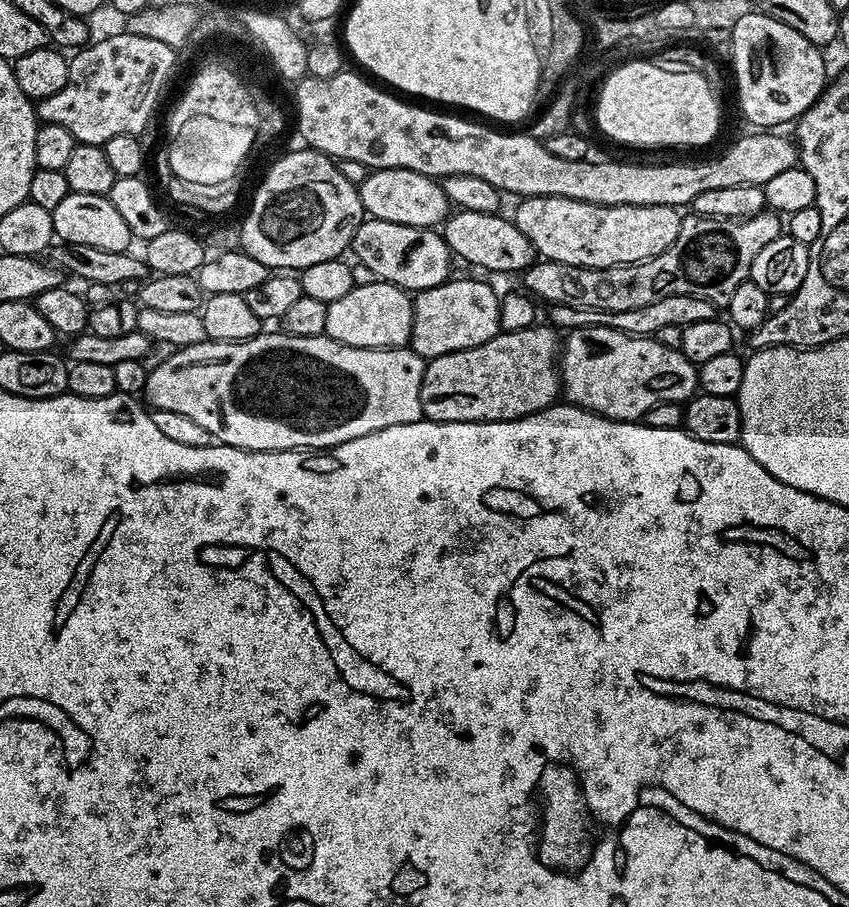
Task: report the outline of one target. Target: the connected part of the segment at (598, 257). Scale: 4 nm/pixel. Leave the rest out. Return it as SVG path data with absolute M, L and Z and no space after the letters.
M526 196L519 201L514 222L526 238L536 248L537 253L545 260L566 262L570 266L583 268L609 268L619 264L640 264L643 260L654 258L665 252L678 238L681 213L670 206L602 206L587 204L561 196Z

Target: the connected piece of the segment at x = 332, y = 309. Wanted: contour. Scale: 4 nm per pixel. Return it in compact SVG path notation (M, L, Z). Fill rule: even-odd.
M383 282L357 283L338 302L328 305L324 335L351 348L402 348L412 336L413 297Z

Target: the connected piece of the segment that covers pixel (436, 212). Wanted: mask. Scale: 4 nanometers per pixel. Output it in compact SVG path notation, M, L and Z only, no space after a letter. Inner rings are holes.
M377 168L358 185L365 213L373 220L398 222L402 226L436 228L450 215L450 205L443 187L433 177L405 168Z

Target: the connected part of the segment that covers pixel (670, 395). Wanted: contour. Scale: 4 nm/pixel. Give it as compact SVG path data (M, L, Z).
M605 328L571 329L558 353L563 399L609 420L636 422L650 406L662 402L683 405L697 395L696 370L697 365L691 364L679 348L660 345L651 335Z

